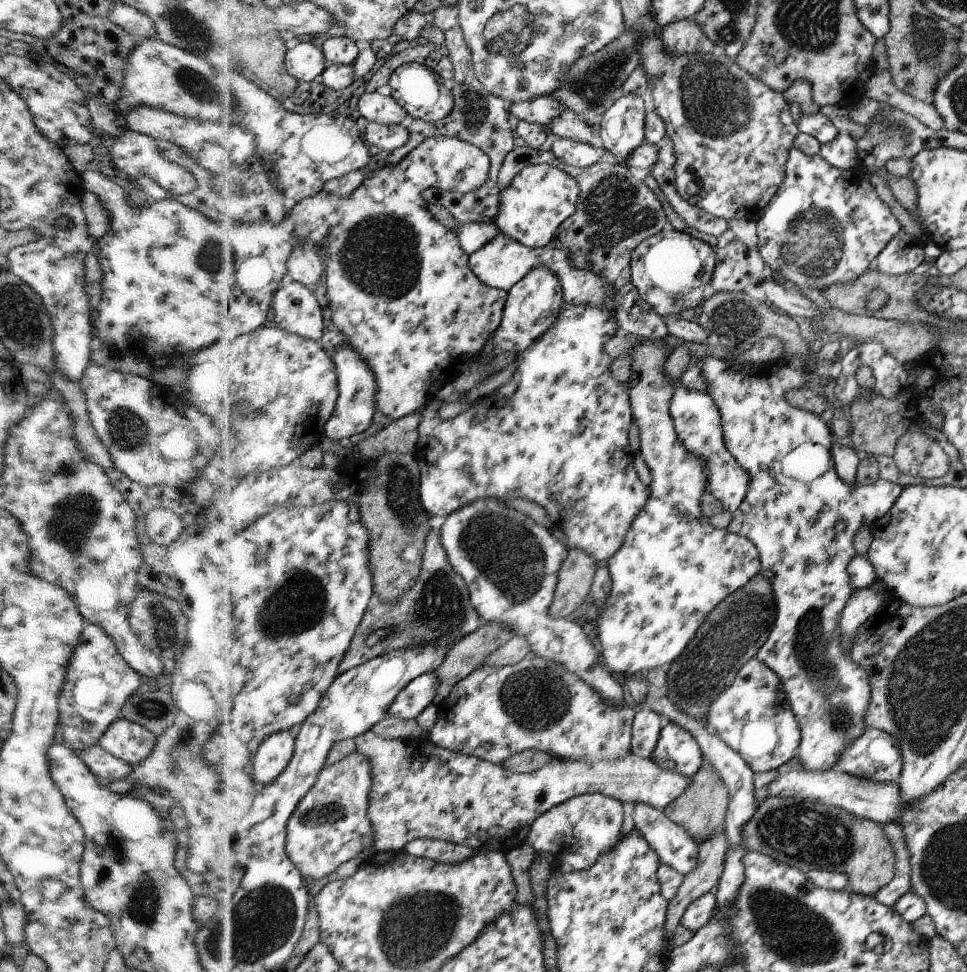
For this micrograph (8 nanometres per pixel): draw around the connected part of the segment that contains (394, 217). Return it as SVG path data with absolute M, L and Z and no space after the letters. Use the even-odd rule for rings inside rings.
M432 136L424 144L412 150L406 159L400 164L386 165L382 169L368 176L350 196L342 198L336 194L326 194L310 197L300 203L291 204L290 212L286 220L280 224L276 222L214 222L210 218L203 216L194 208L186 208L174 200L156 201L152 206L145 204L137 207L131 204L118 184L115 184L110 178L100 174L100 172L85 171L80 174L82 188L85 191L94 192L102 206L110 214L110 228L108 232L96 242L96 255L100 262L104 279L102 280L102 298L98 305L98 318L94 321L93 334L98 340L102 340L108 348L118 357L133 356L135 358L148 361L153 365L160 356L176 358L184 353L196 352L207 348L219 341L233 341L241 339L242 336L250 335L257 332L258 328L264 324L272 322L272 311L274 296L277 296L278 290L289 281L289 261L293 256L294 248L298 244L306 244L308 240L316 242L324 248L326 256L326 283L329 286L329 307L333 311L333 323L340 332L346 336L346 341L350 342L360 356L370 364L370 368L376 372L378 378L378 407L382 417L388 421L410 416L418 412L436 399L436 394L446 388L448 384L453 384L454 380L464 372L471 362L477 362L482 353L482 348L486 347L489 339L494 332L501 327L501 320L504 318L505 304L508 301L508 292L482 284L473 273L470 265L470 255L462 248L460 238L455 230L450 230L434 218L434 214L428 208L428 200L424 198L424 192L428 188L442 190L450 193L467 194L474 192L486 182L489 174L490 160L486 154L470 144L470 142L461 140L457 137L450 136ZM218 268L224 268L224 274L218 274Z

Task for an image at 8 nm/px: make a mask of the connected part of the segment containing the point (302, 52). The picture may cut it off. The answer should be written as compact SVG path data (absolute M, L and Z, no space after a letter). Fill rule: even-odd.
M313 42L300 43L287 55L286 68L302 80L316 80L329 65L322 47L316 48Z

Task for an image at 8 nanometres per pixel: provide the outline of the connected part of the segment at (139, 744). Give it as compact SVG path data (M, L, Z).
M119 718L110 724L98 745L115 758L121 759L131 767L136 767L150 756L156 738L156 735L140 724Z

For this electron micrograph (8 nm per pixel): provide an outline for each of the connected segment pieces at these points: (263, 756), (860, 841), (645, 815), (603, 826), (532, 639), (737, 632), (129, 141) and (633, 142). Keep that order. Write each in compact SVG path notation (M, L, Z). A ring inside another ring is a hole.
M278 732L262 744L254 756L254 778L262 786L270 786L290 767L295 756L297 738L292 732Z
M767 797L742 828L742 846L748 851L756 850L774 856L773 860L782 860L786 862L784 864L802 868L804 872L808 868L832 868L834 848L834 870L848 872L849 885L844 890L862 896L875 897L896 875L896 854L882 825L857 818L842 808L828 808L818 802Z
M633 804L632 817L634 820L634 830L638 830L649 842L650 848L661 858L662 864L674 868L682 875L693 872L700 863L700 845L682 826L674 824L666 816L662 809L654 808L650 804Z
M598 792L574 796L534 820L525 842L535 852L554 855L561 872L586 870L606 856L606 852L612 852L622 840L626 840L626 834L621 831L623 815L623 803L616 797Z
M482 498L454 512L440 530L452 565L468 582L474 609L486 623L502 624L514 632L514 637L526 638L536 656L558 662L569 672L576 673L604 698L606 704L624 706L626 702L622 686L614 680L607 668L598 665L598 652L592 646L591 640L582 632L582 625L572 619L550 618L548 609L553 602L558 584L558 572L562 562L569 557L564 541L559 542L551 535L551 530L536 524L526 514L516 512L496 498Z
M759 573L745 587L722 600L722 603L714 608L685 655L665 668L668 698L682 712L706 721L710 704L734 683L737 673L753 660L768 642L776 618L777 600L773 584L768 577Z
M130 129L126 130L122 136L118 136L118 138L113 140L113 144L110 146L110 155L114 159L117 170L136 179L138 176L148 176L150 180L154 180L156 184L162 186L164 190L171 194L188 194L197 186L195 177L190 170L186 170L180 164L171 162L162 156L162 152L158 150L157 140L152 138L152 136L147 136Z
M632 93L617 96L602 116L599 128L602 144L621 165L640 144L645 144L646 116L644 100Z

